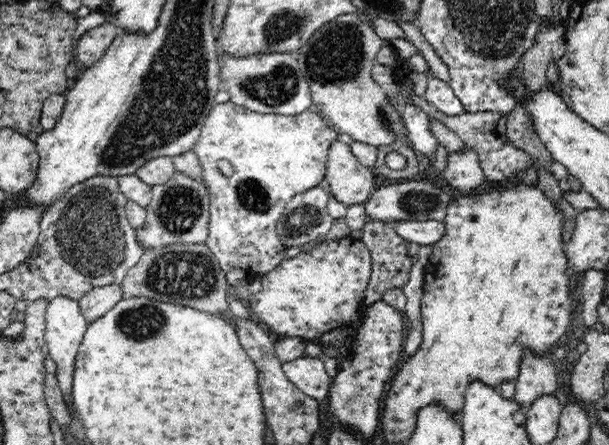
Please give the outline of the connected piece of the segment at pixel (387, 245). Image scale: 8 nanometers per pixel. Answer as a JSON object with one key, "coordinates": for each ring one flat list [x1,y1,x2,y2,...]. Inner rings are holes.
{"coordinates":[[368,220,363,224,360,240,367,246,372,257,372,268,368,286,363,291,361,305,364,308,380,300,381,293,389,287,397,286,403,289,409,279,409,270,412,266,411,255,408,253,408,242,401,239,395,230,385,221]]}

